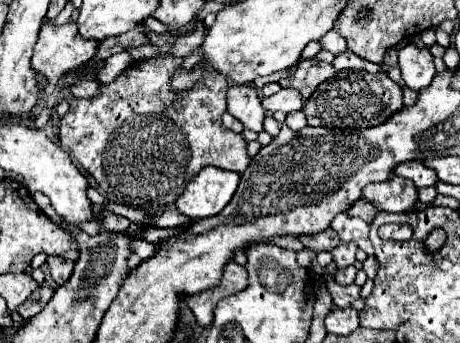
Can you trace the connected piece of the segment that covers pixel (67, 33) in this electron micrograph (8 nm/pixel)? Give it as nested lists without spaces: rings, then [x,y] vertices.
[[[45,23],[45,25],[41,25],[39,39],[35,43],[35,51],[33,51],[31,63],[33,63],[33,69],[37,73],[41,73],[49,81],[49,87],[53,89],[55,83],[59,81],[59,77],[63,75],[63,71],[73,71],[75,67],[87,63],[95,55],[95,47],[97,45],[99,45],[99,41],[83,39],[77,33],[77,25],[75,23],[65,23],[65,25],[49,25],[49,23]]]

